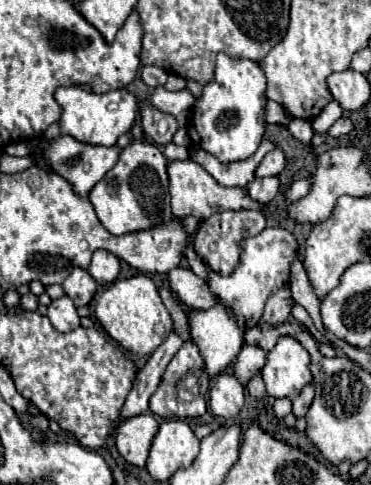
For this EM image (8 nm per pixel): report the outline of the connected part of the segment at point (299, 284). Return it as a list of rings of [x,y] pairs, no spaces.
[[[297,258],[295,264],[291,266],[291,294],[293,294],[293,300],[297,304],[301,304],[309,316],[313,318],[313,324],[323,332],[323,324],[321,324],[321,314],[319,314],[319,298],[315,296],[311,284],[309,284],[309,278],[307,278],[307,272],[303,270],[303,262]]]

